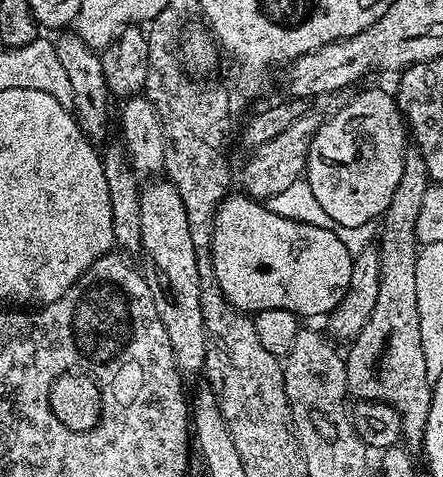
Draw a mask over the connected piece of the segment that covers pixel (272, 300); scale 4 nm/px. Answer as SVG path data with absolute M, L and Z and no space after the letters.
M245 194L237 195L223 200L218 207L214 216L214 234L208 249L214 261L214 283L226 295L226 301L239 312L247 314L269 308L290 308L298 304L296 312L299 317L325 317L338 304L340 293L350 287L354 256L345 249L333 231L280 217L265 203L251 200Z

